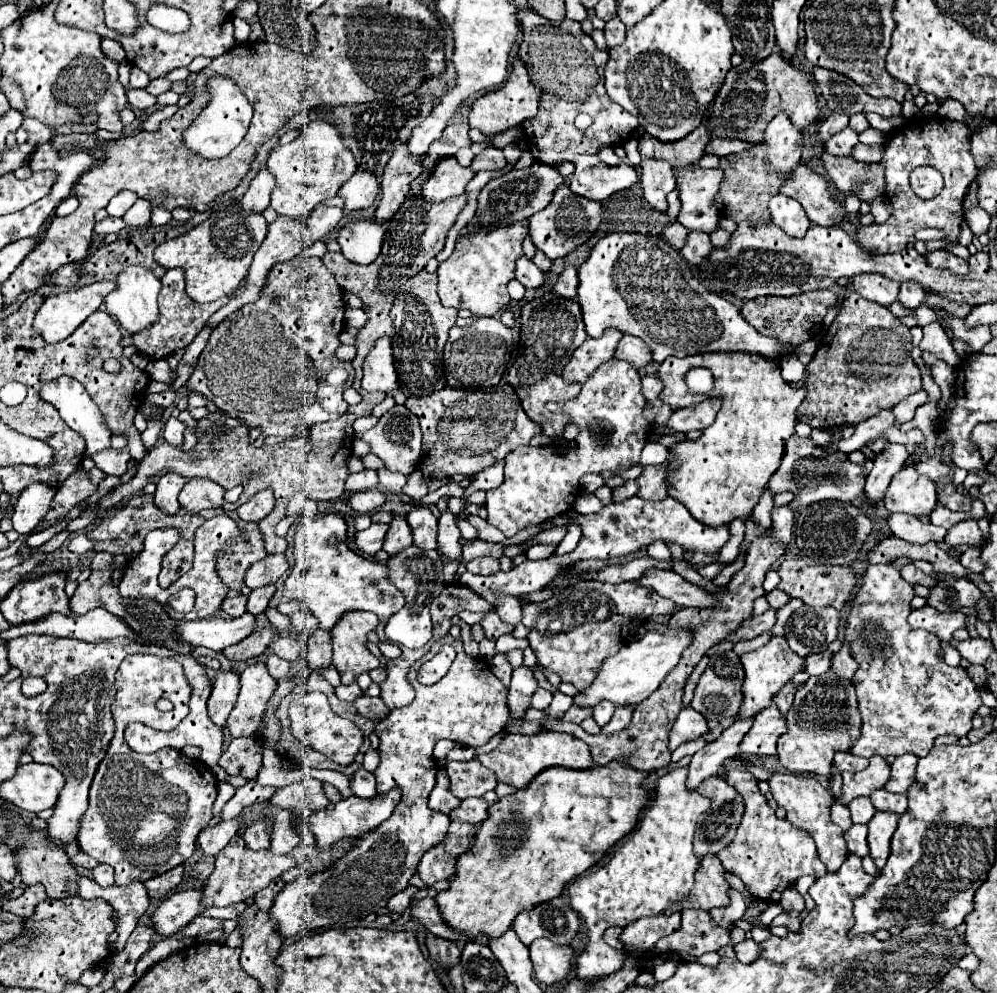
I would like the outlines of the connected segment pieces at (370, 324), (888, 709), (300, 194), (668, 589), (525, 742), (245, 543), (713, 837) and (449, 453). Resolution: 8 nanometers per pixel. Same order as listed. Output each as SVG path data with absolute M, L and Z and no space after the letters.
M465 195L451 197L439 205L425 203L423 197L407 197L405 203L401 205L401 209L395 213L395 217L389 221L383 249L371 265L355 265L351 261L347 261L341 253L331 253L331 251L325 253L323 263L327 265L327 269L335 275L337 283L345 291L355 293L363 301L363 305L365 305L363 309L369 315L367 325L357 335L357 345L355 345L357 357L353 361L353 367L357 373L355 381L361 379L361 365L363 365L369 349L373 349L375 341L379 337L391 337L395 333L389 311L393 307L393 301L395 301L403 281L415 277L427 265L429 259L433 259L439 251L443 251L447 231L453 227L455 219L463 207L465 207Z
M869 565L867 573L863 575L863 585L855 601L849 605L845 641L851 643L851 653L859 663L853 681L859 699L859 713L863 717L861 737L851 747L853 755L871 759L873 755L899 757L905 753L913 753L917 757L925 757L931 751L935 737L965 737L971 731L971 717L981 705L981 699L975 691L975 683L969 679L967 671L963 667L949 667L937 657L941 647L939 639L933 637L933 633L929 631L909 627L907 617L911 613L913 597L913 585L905 583L901 573L893 565Z
M311 121L293 143L281 145L271 153L267 169L275 177L271 207L277 211L277 215L301 219L309 215L319 201L335 197L341 185L357 171L357 163L333 125L325 121Z
M653 569L653 571L645 573L645 577L641 577L637 583L643 587L653 587L661 597L667 597L683 607L713 605L713 597L705 589L689 583L687 579L683 579L675 571Z
M543 731L539 735L533 735L533 737L505 735L497 749L493 749L491 753L479 755L477 759L485 767L495 771L497 781L509 783L517 789L527 787L541 771L545 771L549 767L567 767L567 769L579 769L579 771L593 767L589 745L585 745L581 739L577 739L573 735L559 733L559 731Z
M225 511L227 517L235 517L237 525L241 525L243 534L228 541L219 552L216 562L218 574L229 589L243 587L243 575L255 561L261 561L267 553L263 547L263 539L258 523L245 523L237 517L235 511Z
M719 775L705 779L697 791L711 801L709 811L705 811L699 817L697 829L695 829L695 847L693 847L695 851L693 853L697 853L697 859L703 859L705 855L717 855L721 849L725 849L733 841L745 807L743 807L741 795L731 785L727 785L725 779L719 777Z
M501 381L501 385L493 389L443 387L425 397L409 397L405 407L411 409L421 423L423 453L419 469L427 479L479 473L519 445L529 445L531 437L541 433L541 425L527 419L517 393L513 393L507 381Z

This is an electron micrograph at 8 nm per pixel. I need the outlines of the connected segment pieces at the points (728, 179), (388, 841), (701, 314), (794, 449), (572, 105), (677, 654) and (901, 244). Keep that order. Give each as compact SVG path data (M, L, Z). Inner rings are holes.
M779 113L767 125L761 143L751 145L741 153L721 157L723 179L715 197L721 215L731 217L735 223L749 221L749 225L753 227L771 223L771 213L767 207L769 199L779 193L779 187L783 185L785 177L793 173L793 169L801 163L801 149L803 133L789 121L789 117L785 117L785 113Z
M445 635L443 639L439 639L431 647L431 651L437 651L443 643L451 643L457 649L457 657L455 657L449 673L437 685L425 687L417 681L417 669L421 667L421 663L415 661L413 669L409 669L409 673L407 673L407 677L415 689L413 703L407 707L391 711L389 717L379 721L375 727L375 733L381 739L381 747L379 747L379 759L381 761L373 773L377 777L377 793L383 795L383 793L389 793L393 787L399 787L401 789L399 805L395 807L393 815L387 821L383 821L377 829L361 835L359 841L353 843L349 853L345 853L345 857L337 859L329 869L325 869L321 873L313 873L311 877L303 875L303 877L285 885L285 889L275 897L273 907L269 911L273 915L273 919L279 923L277 931L281 937L291 937L291 935L297 935L301 931L315 931L319 927L331 927L335 923L347 923L353 919L363 919L369 913L375 913L377 909L387 905L389 897L393 897L395 893L403 891L409 885L409 879L417 873L417 865L419 865L421 857L429 849L443 843L443 839L447 835L447 827L451 821L447 815L439 817L435 811L431 811L427 807L429 793L436 784L437 765L433 758L435 743L439 739L451 739L451 741L461 743L465 747L481 747L493 735L501 733L501 729L507 725L507 719L509 719L509 709L505 703L507 687L491 673L489 665L481 659L469 657L463 651L461 641L453 639L451 635Z
M611 233L603 237L589 259L579 267L579 289L577 301L583 311L583 323L589 337L601 337L605 329L613 327L621 333L641 337L653 353L655 363L663 363L665 357L687 357L703 351L749 351L761 353L765 357L781 357L783 345L771 337L755 331L737 311L733 303L719 297L713 291L695 279L689 263L681 257L677 249L673 249L665 239L641 233Z
M793 435L787 441L781 467L769 479L771 493L791 491L797 495L797 499L793 503L789 503L789 507L793 507L793 509L799 509L799 507L805 507L805 505L811 505L811 503L817 503L823 499L853 501L859 495L863 495L863 485L865 485L865 477L863 477L861 465L851 463L845 453L829 455L829 453L821 451L819 447L815 447L815 443L811 439L801 439L797 435Z
M597 81L593 97L585 97L585 101L541 101L539 113L523 123L529 151L539 163L547 165L559 165L563 161L573 163L575 155L595 155L601 147L619 145L629 139L637 127L637 117L609 99L605 81Z
M669 629L665 635L647 633L643 639L623 645L617 655L607 657L605 663L601 663L597 677L593 679L589 689L579 691L573 697L573 705L595 707L599 701L611 701L615 707L639 705L643 699L647 699L659 687L659 683L665 679L665 675L677 665L677 661L681 659L681 653L691 645L691 641L693 641L691 631Z
M931 121L925 123L915 131L917 135L909 133L895 133L883 155L883 165L885 165L885 181L887 181L887 197L893 205L893 215L883 223L883 225L869 225L869 227L859 227L859 243L863 249L869 253L895 253L905 249L909 243L909 237L915 235L915 231L923 227L935 227L943 229L947 233L949 243L957 243L957 235L961 231L963 223L963 199L967 193L969 183L977 177L977 167L973 161L973 155L969 153L969 127L959 123L959 121ZM919 165L929 165L937 169L943 179L945 187L943 191L933 197L931 201L919 199L911 185L909 185L909 173L919 167Z

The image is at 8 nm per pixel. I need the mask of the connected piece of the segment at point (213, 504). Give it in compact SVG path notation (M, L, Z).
M191 479L179 493L179 503L187 513L201 513L203 509L223 507L225 489L211 479Z

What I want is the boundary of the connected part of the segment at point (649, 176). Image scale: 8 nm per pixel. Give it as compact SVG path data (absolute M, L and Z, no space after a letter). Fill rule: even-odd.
M643 161L641 163L641 189L651 207L667 213L667 193L675 189L675 175L667 161Z

